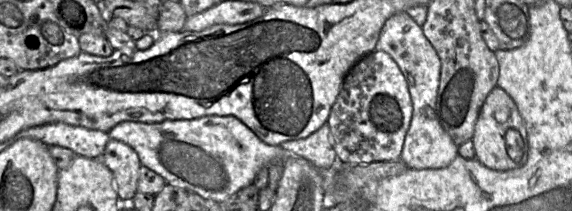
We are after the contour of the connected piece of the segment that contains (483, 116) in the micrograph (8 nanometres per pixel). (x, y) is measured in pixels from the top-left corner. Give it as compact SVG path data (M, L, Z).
M495 87L486 97L475 123L474 143L476 159L485 167L508 171L523 167L529 156L527 131L513 99L500 87Z

